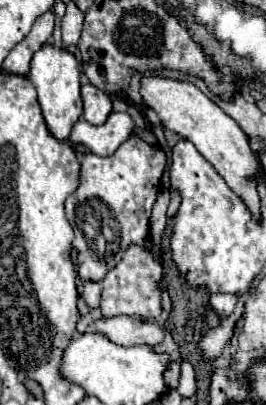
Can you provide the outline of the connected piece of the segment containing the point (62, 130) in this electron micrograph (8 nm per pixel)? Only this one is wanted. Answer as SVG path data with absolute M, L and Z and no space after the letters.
M42 46L32 58L28 78L32 80L32 84L38 92L38 104L42 108L42 116L44 116L44 122L46 122L50 134L60 142L68 142L74 124L82 116L80 70L78 70L76 56L66 52L66 50L56 50L52 46Z

